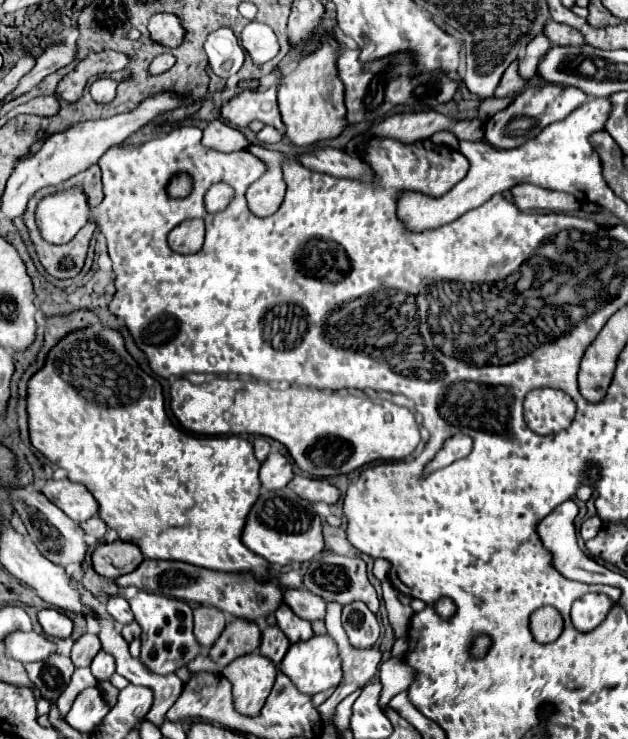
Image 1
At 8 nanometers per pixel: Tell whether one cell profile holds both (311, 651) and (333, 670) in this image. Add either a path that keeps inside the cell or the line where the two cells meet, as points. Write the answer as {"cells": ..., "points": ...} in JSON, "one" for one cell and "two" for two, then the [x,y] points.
{"cells":"one","points":[[317,663]]}

